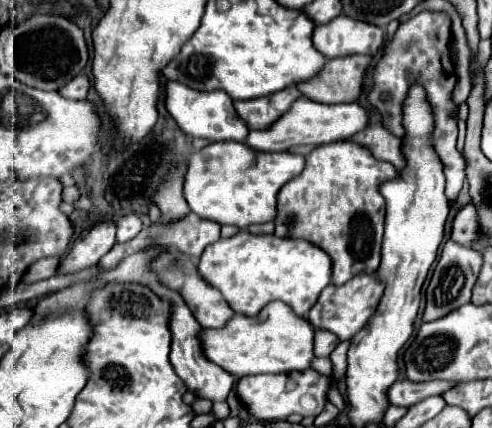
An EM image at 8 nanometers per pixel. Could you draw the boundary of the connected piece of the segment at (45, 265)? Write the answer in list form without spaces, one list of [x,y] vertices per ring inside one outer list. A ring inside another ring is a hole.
[[[53,257],[40,259],[26,271],[22,282],[31,284],[55,275],[58,263],[59,260]]]

